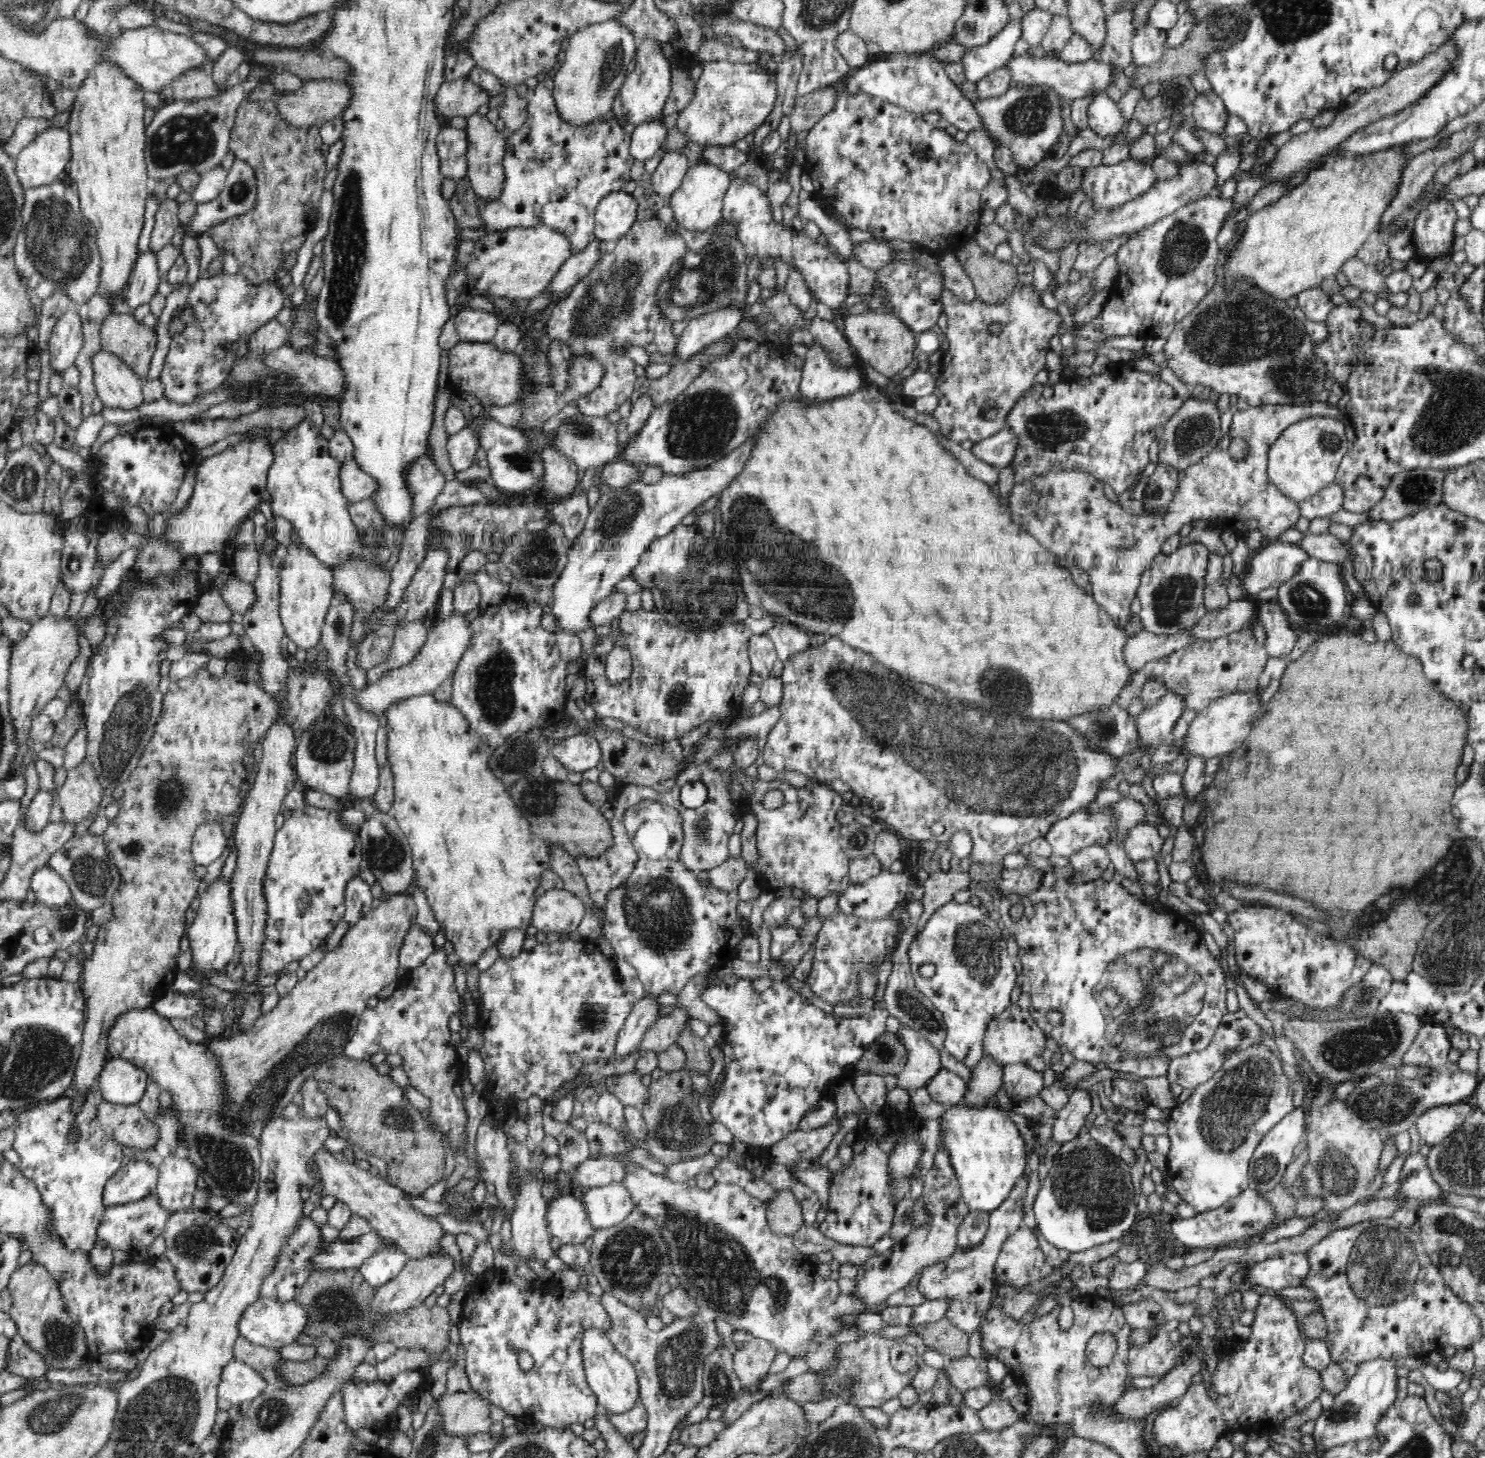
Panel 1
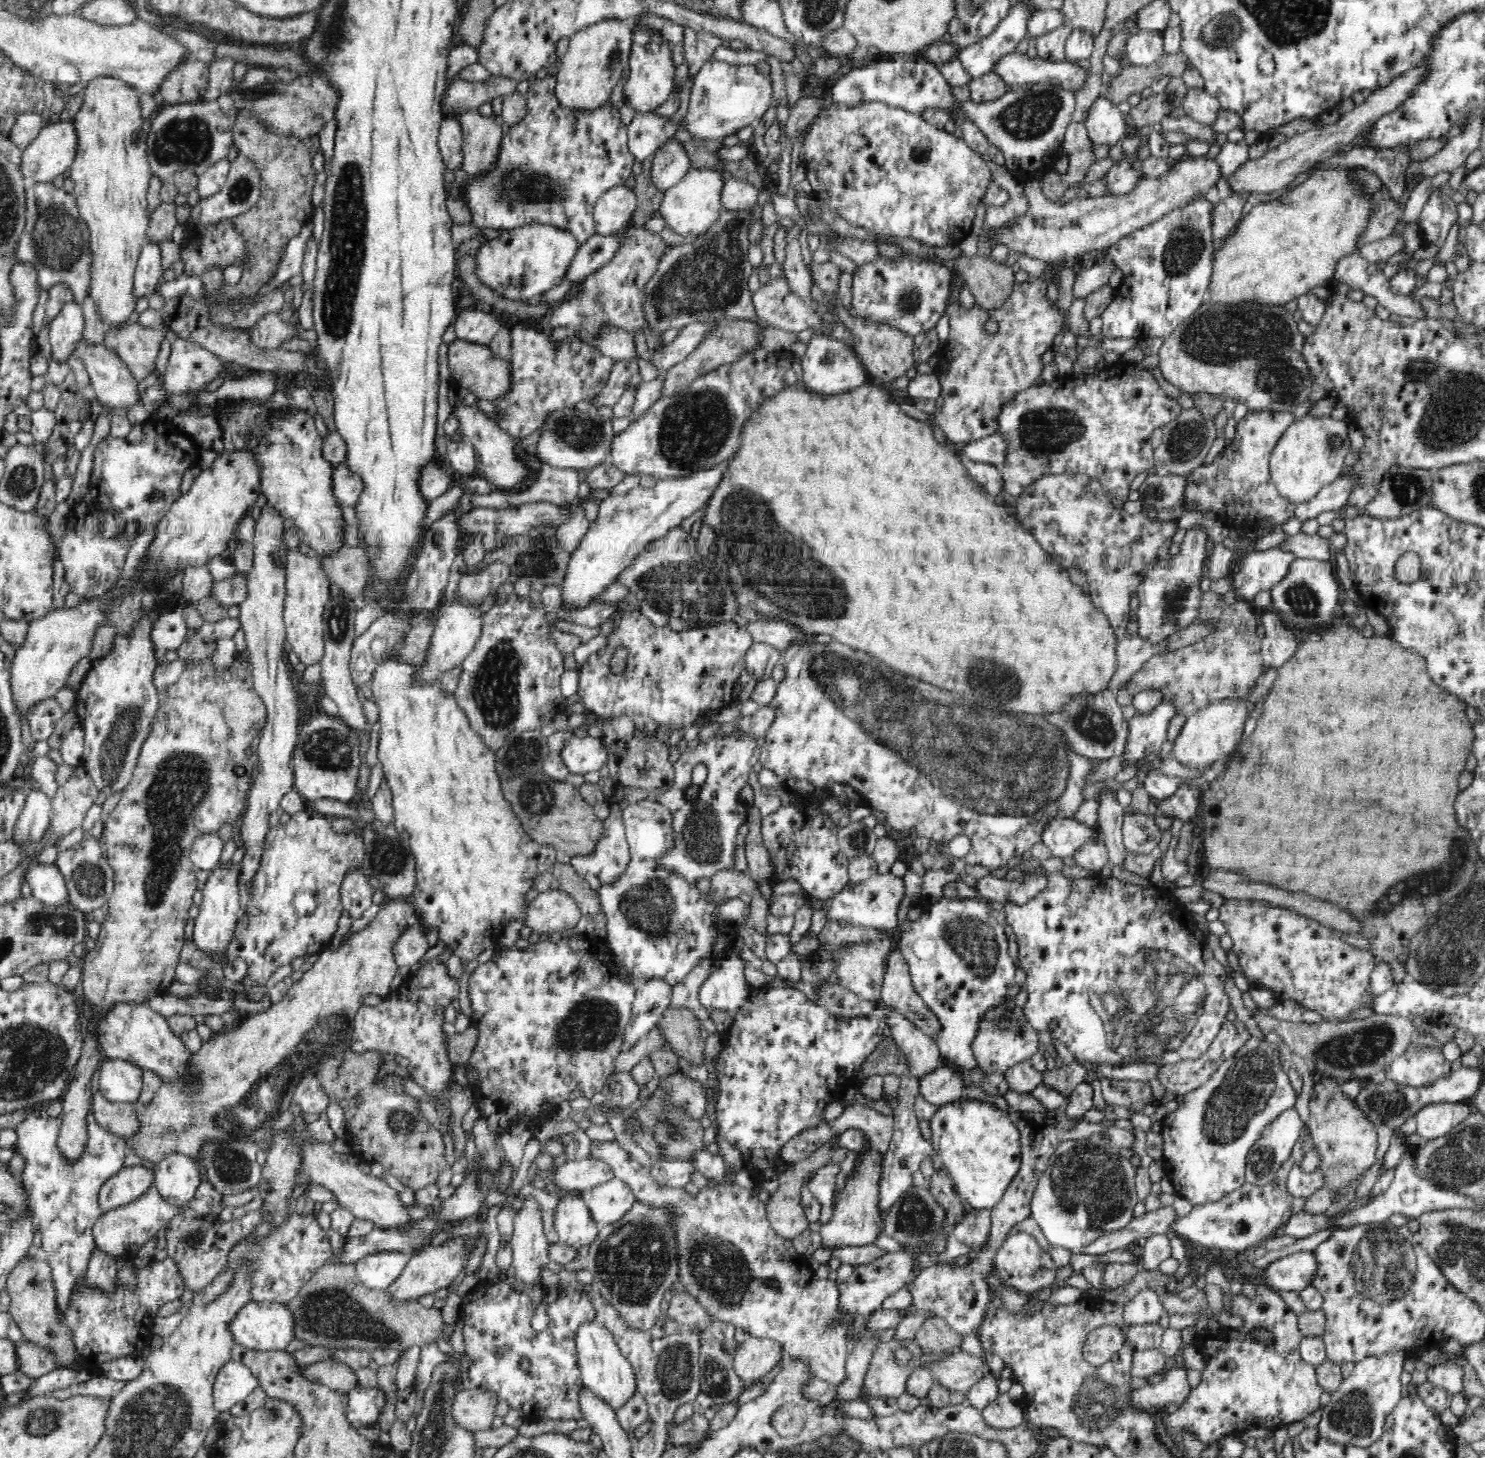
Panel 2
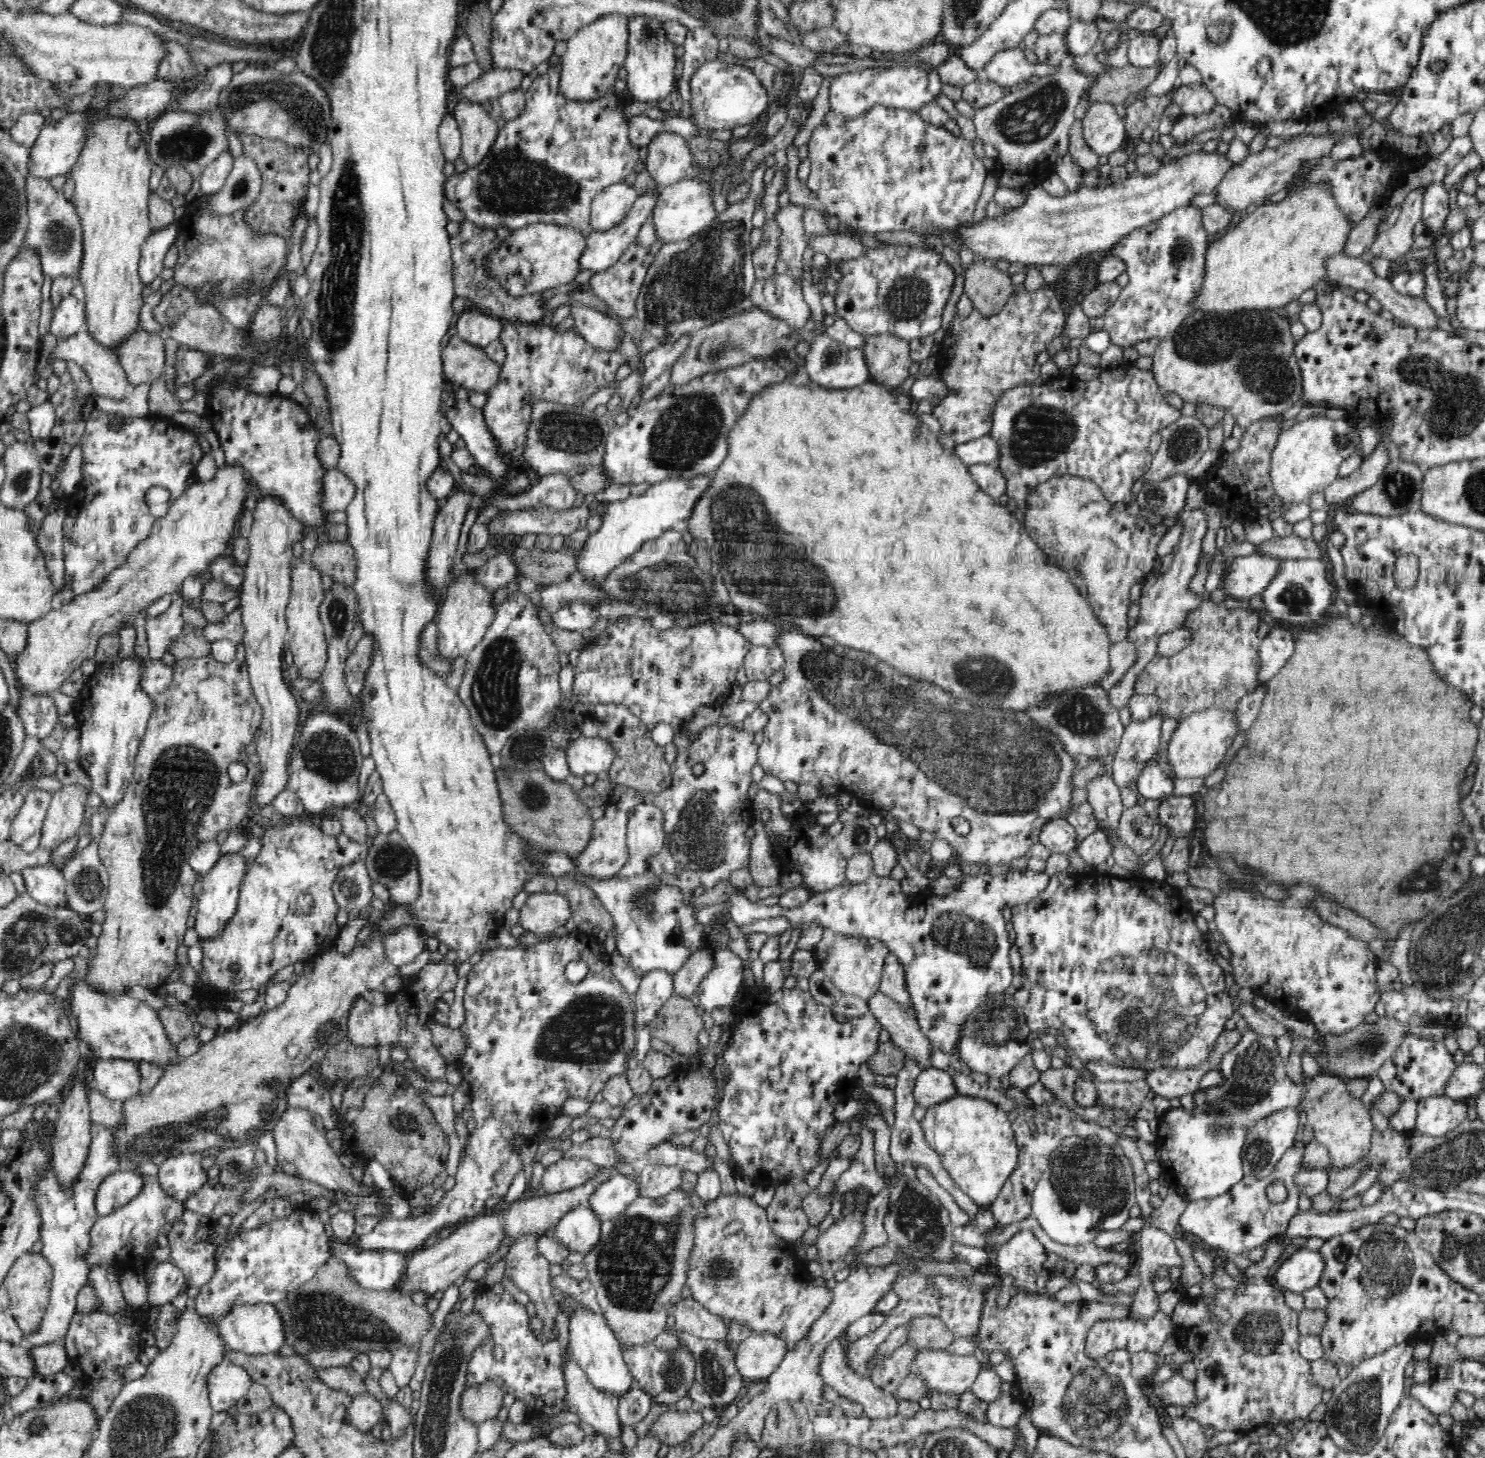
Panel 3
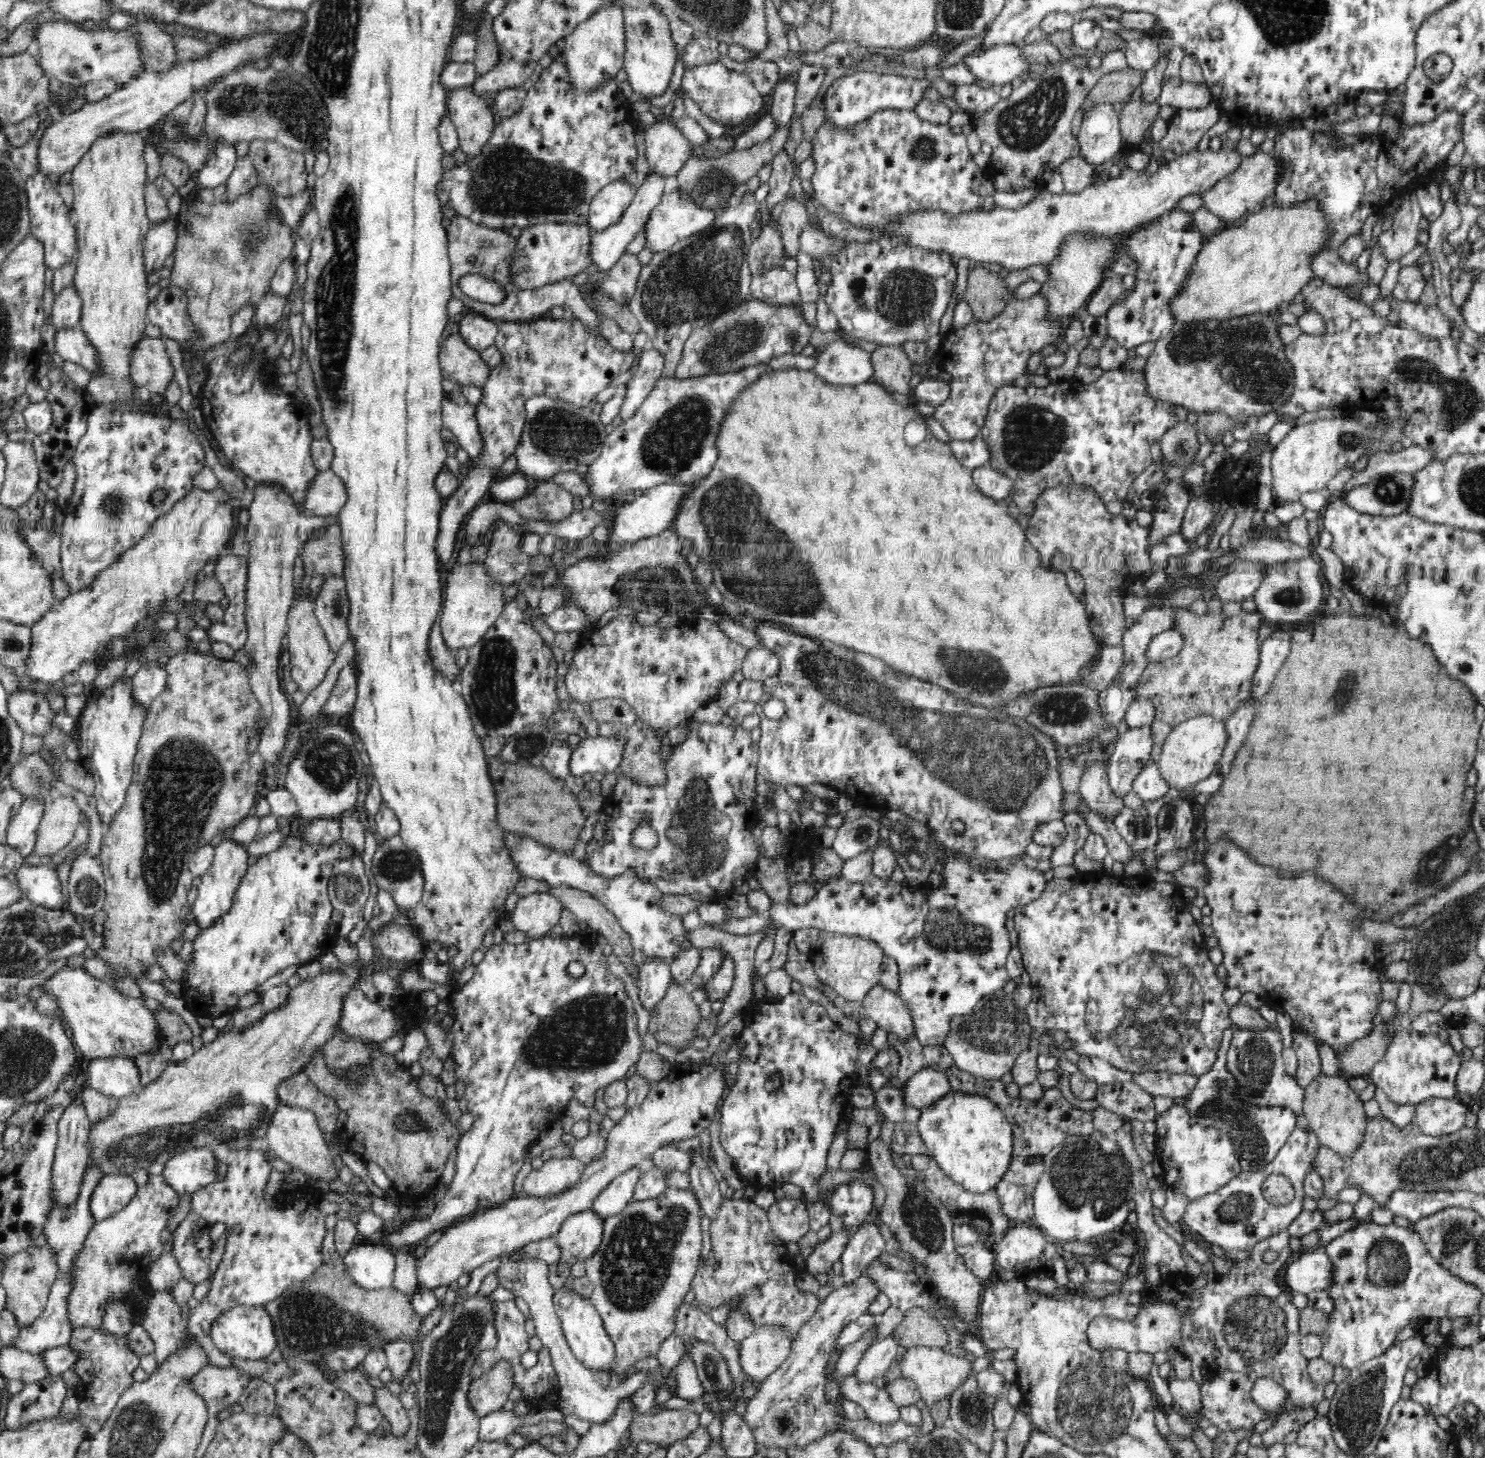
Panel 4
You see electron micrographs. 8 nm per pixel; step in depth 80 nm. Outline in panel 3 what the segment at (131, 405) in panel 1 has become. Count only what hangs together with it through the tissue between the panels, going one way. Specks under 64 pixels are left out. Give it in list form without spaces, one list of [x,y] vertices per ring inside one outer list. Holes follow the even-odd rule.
[[[82,328],[80,332],[76,332],[76,336],[70,336],[68,340],[58,342],[53,352],[59,359],[66,358],[66,362],[72,360],[78,363],[91,381],[96,396],[120,402],[131,395],[134,385],[129,380],[129,375],[122,367],[122,363],[119,362],[117,352],[94,339],[87,328]]]

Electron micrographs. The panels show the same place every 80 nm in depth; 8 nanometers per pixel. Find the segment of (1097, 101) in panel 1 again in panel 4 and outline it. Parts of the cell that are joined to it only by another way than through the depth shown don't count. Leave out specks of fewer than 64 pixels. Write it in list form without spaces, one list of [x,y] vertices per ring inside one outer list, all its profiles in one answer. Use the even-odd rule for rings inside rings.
[[[1106,102],[1086,109],[1079,135],[1079,152],[1089,164],[1106,165],[1122,150],[1122,129],[1113,104]]]

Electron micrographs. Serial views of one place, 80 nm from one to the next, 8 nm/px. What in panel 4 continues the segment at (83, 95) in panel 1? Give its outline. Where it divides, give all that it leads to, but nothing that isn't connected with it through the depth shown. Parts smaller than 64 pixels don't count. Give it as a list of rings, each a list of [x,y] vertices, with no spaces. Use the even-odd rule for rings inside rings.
[[[123,130],[108,131],[98,135],[72,170],[73,216],[78,235],[78,254],[75,260],[74,289],[82,301],[82,330],[88,335],[92,345],[98,349],[102,363],[102,374],[91,378],[86,392],[99,405],[112,402],[130,401],[133,398],[133,383],[128,377],[128,355],[134,343],[144,336],[146,310],[149,304],[148,284],[143,263],[143,244],[149,233],[151,222],[147,217],[146,162],[144,161],[144,138],[136,132]]]

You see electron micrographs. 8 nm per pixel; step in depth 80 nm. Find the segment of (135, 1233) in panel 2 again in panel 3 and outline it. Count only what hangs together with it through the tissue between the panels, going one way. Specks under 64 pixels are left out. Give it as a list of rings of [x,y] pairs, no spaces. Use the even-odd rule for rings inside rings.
[[[145,1176],[143,1191],[127,1205],[116,1208],[112,1214],[99,1216],[91,1230],[88,1265],[106,1263],[114,1267],[118,1258],[144,1254],[161,1232],[164,1224],[171,1223],[184,1213],[184,1206],[175,1198],[163,1193],[156,1176]]]

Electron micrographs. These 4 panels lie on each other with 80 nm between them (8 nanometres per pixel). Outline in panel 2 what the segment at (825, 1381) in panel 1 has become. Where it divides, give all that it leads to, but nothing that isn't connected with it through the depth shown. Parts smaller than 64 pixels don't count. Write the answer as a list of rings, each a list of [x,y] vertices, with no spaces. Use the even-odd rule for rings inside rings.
[[[916,1338],[905,1343],[912,1350],[913,1361],[906,1366],[900,1366],[895,1358],[897,1343],[878,1342],[872,1350],[870,1362],[864,1376],[860,1401],[870,1404],[870,1401],[898,1399],[907,1392],[907,1383],[916,1367],[920,1366],[920,1357],[924,1354]]]

